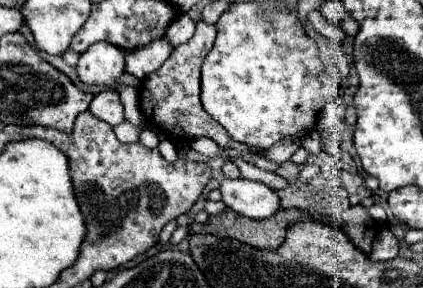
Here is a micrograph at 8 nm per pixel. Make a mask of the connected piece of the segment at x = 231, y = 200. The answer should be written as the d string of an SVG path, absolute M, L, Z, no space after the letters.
M224 179L220 191L226 207L250 219L266 219L280 209L278 193L260 181Z

